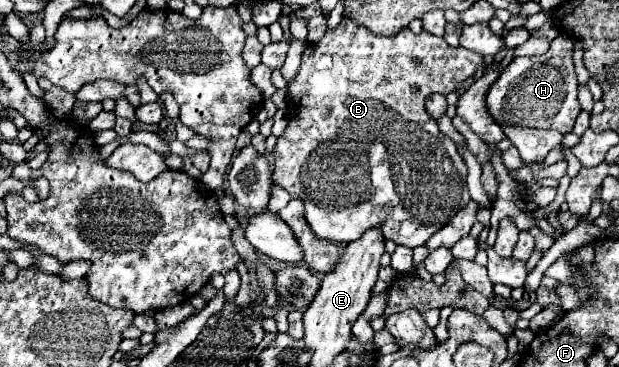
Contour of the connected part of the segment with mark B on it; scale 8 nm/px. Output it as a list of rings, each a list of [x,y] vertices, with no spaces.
[[[342,18],[320,42],[306,46],[298,74],[288,82],[288,126],[274,150],[272,180],[304,200],[304,216],[318,238],[348,244],[366,230],[378,228],[396,244],[422,246],[470,202],[464,186],[466,164],[456,144],[428,118],[424,100],[432,92],[454,92],[478,68],[484,68],[484,56],[462,46],[452,48],[442,36],[424,30],[412,34],[408,28],[394,38],[374,36],[364,26]]]

